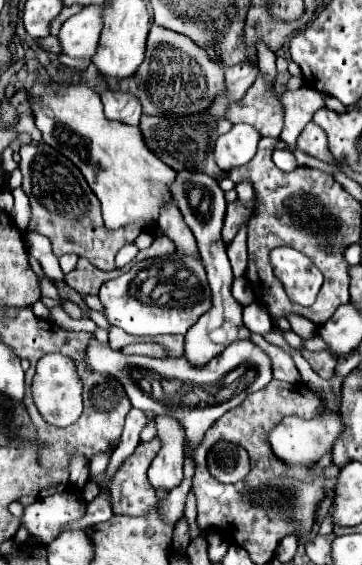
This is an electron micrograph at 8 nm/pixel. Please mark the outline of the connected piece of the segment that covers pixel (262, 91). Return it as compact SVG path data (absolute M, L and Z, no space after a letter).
M264 73L256 77L244 99L228 109L228 119L232 123L250 123L264 137L278 137L282 133L284 107L274 87L268 87Z

